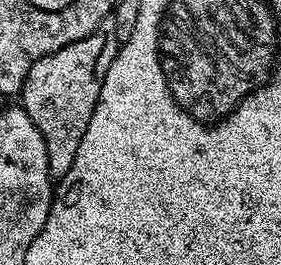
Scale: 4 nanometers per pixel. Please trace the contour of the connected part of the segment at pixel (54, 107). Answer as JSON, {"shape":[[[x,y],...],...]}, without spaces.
{"shape":[[[107,22],[88,34],[88,38],[80,38],[80,42],[56,50],[56,54],[40,58],[40,62],[28,70],[22,83],[20,106],[44,138],[51,177],[61,178],[72,167],[80,138],[84,138],[84,130],[88,130],[88,122],[92,122],[92,110],[96,110],[100,86],[104,86],[104,74],[108,74],[108,66],[112,66],[119,47],[114,25]]]}

